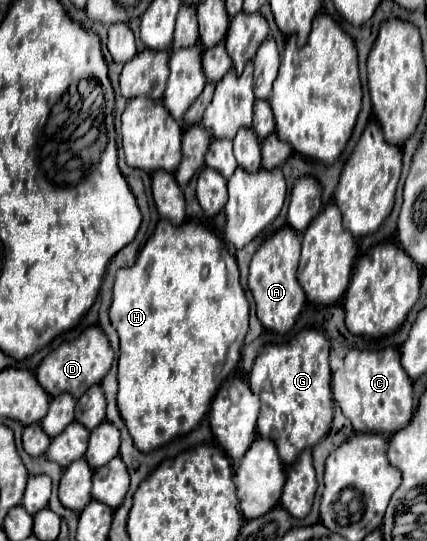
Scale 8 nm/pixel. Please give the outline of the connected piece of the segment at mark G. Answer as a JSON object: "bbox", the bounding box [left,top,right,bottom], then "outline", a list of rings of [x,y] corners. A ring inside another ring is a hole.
{"bbox":[249,330,333,464],"outline":[[[303,330],[289,344],[265,346],[253,364],[249,386],[261,400],[257,432],[277,444],[283,464],[293,464],[299,452],[313,448],[331,430],[333,396],[329,340],[323,332]]]}

